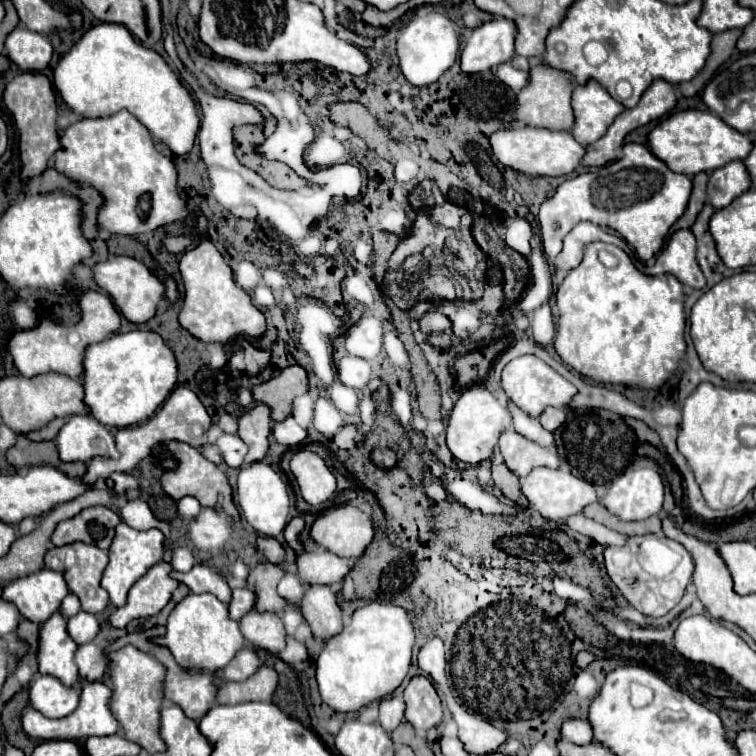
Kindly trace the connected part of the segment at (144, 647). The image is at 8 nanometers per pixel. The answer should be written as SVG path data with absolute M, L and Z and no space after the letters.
M151 627L151 629L145 629L145 631L129 633L129 635L125 635L123 639L117 639L117 641L111 645L111 649L119 649L119 647L123 647L123 645L135 645L137 649L141 649L141 651L149 653L151 657L159 659L159 661L165 665L165 669L167 669L167 679L165 679L165 685L163 685L163 695L165 695L165 699L169 699L169 701L173 701L175 705L179 705L179 707L183 709L183 713L185 713L189 719L199 721L199 719L215 705L215 695L217 695L217 687L213 685L215 675L213 675L213 673L199 673L199 675L185 673L185 671L177 665L177 661L173 661L173 655L171 655L165 647L157 647L157 645L153 645L153 643L149 641L149 637L153 637L153 635L163 635L163 633L165 633L163 627Z

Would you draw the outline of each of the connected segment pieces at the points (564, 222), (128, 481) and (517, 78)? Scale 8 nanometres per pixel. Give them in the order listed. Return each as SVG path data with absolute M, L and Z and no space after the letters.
M625 143L623 157L599 167L597 171L565 179L555 195L541 203L537 219L541 225L545 257L553 261L561 251L561 239L579 221L589 221L619 231L636 257L645 261L661 249L669 227L683 215L689 195L691 179L687 175L671 171L645 145Z
M113 473L111 475L113 479L113 493L117 493L117 497L125 497L127 489L139 489L139 481L133 477L133 475L127 475L127 473Z
M511 63L499 65L499 67L495 69L495 77L497 77L497 81L501 81L503 85L507 85L507 87L513 89L513 91L523 89L523 87L527 85L527 81L529 81L529 73L515 69Z

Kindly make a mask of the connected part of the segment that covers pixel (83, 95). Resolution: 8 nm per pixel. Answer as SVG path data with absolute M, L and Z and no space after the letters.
M99 23L89 29L53 69L53 85L67 107L81 117L111 117L127 109L175 155L189 153L195 143L199 113L191 93L181 85L163 57L145 49L123 25Z

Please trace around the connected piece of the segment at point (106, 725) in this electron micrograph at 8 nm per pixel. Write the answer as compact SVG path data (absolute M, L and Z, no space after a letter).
M101 681L85 683L81 689L79 707L71 715L61 717L61 719L49 719L49 717L41 715L37 709L27 707L23 711L23 731L35 741L49 741L49 739L75 741L75 739L91 737L91 735L115 735L119 729L119 723L109 709L109 697L111 697L111 689L105 683L101 683Z

